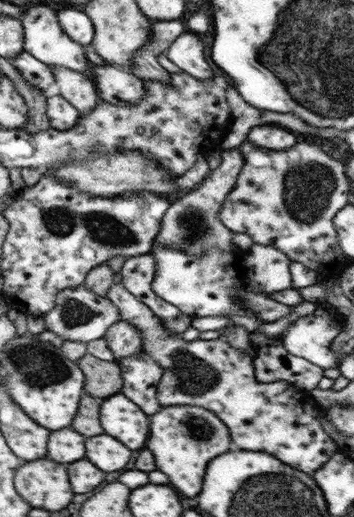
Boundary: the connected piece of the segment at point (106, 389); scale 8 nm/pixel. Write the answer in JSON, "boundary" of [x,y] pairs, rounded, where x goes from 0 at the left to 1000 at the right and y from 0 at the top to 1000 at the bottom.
{"boundary":[[[246,681],[215,702],[232,714],[251,764],[291,774],[342,756],[350,733],[325,698],[297,698]]]}

